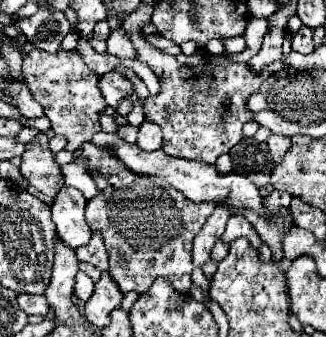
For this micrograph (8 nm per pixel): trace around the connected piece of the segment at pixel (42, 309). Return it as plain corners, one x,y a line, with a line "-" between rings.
19,295
17,297
19,307
27,313
27,315
41,315
47,317
49,315
49,301
45,299
45,295

